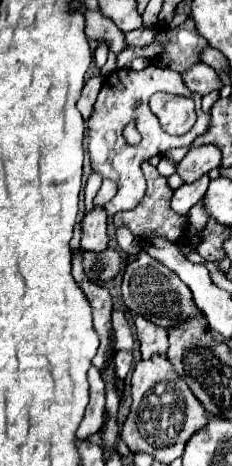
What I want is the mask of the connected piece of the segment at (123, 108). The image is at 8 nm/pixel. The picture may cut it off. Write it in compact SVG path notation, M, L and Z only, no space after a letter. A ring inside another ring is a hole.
M148 66L140 72L136 70L114 70L106 80L104 86L96 98L92 116L88 120L88 152L90 152L90 162L92 162L92 170L102 174L102 178L110 178L118 184L118 194L116 198L112 198L104 210L108 212L108 216L114 216L120 210L132 210L134 206L138 206L138 202L144 198L146 194L146 180L142 178L142 170L140 164L142 160L148 160L156 154L164 154L172 148L180 148L180 146L190 146L192 140L196 136L200 136L202 132L206 132L208 128L208 120L210 114L204 114L200 110L200 96L190 92L182 80L182 76L178 72L172 70L164 70L158 66ZM156 92L170 92L170 94L182 94L182 96L190 96L196 102L196 124L192 126L190 132L186 132L184 136L170 136L162 130L158 118L152 114L150 106L148 106L148 98ZM136 100L140 100L142 104L136 108ZM136 120L136 128L142 134L142 142L138 146L130 146L124 142L122 138L122 126L126 126L128 122Z

